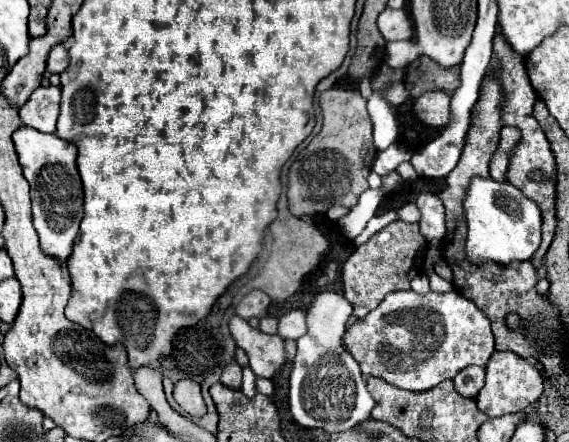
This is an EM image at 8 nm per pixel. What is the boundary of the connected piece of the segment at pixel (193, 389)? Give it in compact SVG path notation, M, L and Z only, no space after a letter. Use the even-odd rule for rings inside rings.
M179 381L179 383L175 383L173 397L183 407L183 411L187 411L193 417L203 417L207 413L207 407L205 407L203 397L201 397L201 389L199 389L199 385L195 381Z

